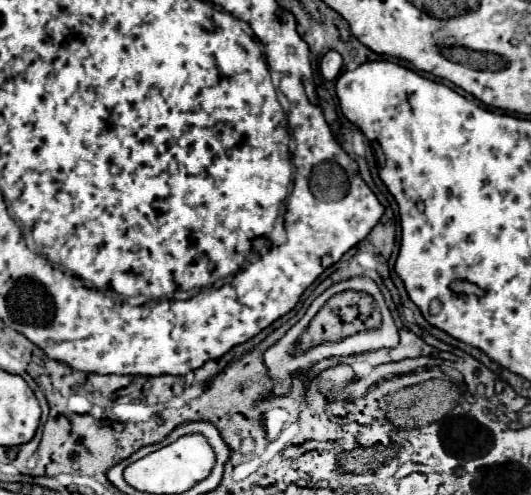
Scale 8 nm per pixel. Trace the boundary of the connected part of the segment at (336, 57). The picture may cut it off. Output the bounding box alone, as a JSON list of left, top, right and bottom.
[321,51,343,81]

